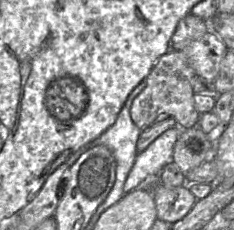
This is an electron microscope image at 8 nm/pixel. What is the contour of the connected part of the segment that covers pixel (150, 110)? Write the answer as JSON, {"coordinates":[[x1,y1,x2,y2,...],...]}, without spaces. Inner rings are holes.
{"coordinates":[[168,50,163,54,146,77,146,86,134,99,130,116,141,130,151,125,160,115,175,118,181,129,188,129,198,124,201,114,195,107,194,91,191,79,196,75,182,51]]}

